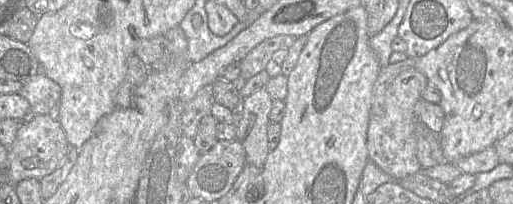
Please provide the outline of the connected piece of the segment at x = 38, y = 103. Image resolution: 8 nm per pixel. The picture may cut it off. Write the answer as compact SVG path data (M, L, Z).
M42 73L23 82L17 92L28 100L31 115L53 114L61 97L60 86Z

